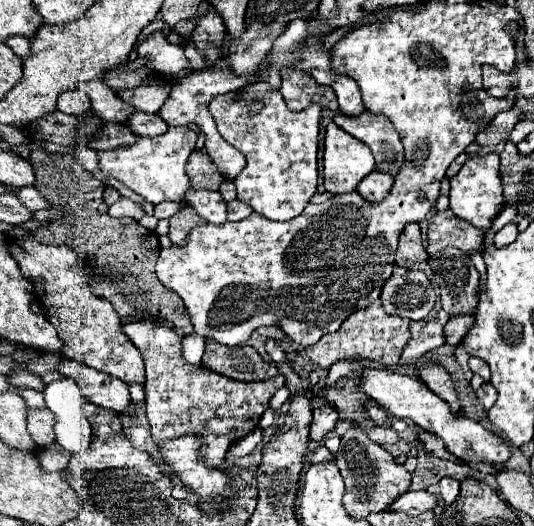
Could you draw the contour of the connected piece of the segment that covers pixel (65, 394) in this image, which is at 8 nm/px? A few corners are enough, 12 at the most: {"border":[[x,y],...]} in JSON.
{"border":[[59,379],[43,389],[55,413],[57,443],[85,451],[91,427],[75,381]]}

